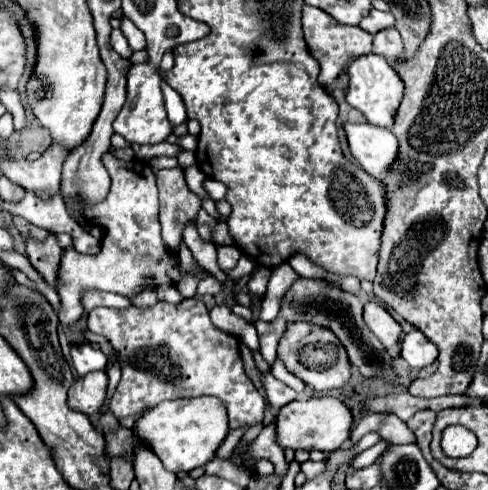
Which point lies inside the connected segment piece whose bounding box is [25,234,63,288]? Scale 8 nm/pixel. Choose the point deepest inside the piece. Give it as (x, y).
(45, 258)

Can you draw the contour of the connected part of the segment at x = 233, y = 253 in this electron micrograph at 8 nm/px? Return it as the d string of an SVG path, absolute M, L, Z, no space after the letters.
M217 246L217 256L219 256L219 266L221 270L231 270L237 266L241 258L241 250L237 246Z

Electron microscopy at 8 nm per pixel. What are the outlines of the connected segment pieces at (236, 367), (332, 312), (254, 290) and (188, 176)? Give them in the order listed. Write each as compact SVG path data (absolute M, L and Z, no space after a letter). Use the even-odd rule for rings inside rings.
M187 298L177 306L167 304L167 302L157 302L151 308L129 306L127 310L95 308L87 314L87 328L93 334L105 336L117 352L117 360L121 366L121 380L109 402L109 408L117 418L135 416L143 412L145 408L157 406L159 400L215 396L215 398L221 398L221 402L227 408L229 430L237 430L243 426L255 426L263 422L265 400L243 370L243 360L239 354L239 340L211 324L209 312L201 300Z
M299 278L293 288L285 294L285 298L281 300L281 312L277 314L277 318L273 322L255 322L257 334L259 334L259 352L265 358L265 362L269 366L273 366L273 360L277 358L277 340L281 338L281 332L285 330L285 322L295 322L295 320L305 320L317 326L325 326L331 328L337 338L343 342L343 346L347 348L349 360L353 366L359 368L359 372L367 378L383 378L383 380L395 380L393 368L391 368L391 356L385 352L385 348L381 346L381 342L369 332L369 328L363 322L363 302L361 298L349 294L349 292L339 292L335 288L327 288L323 286L319 280L311 280L311 278Z
M259 266L259 268L257 268L257 272L251 276L251 280L249 280L247 288L249 288L249 292L251 292L255 298L263 300L265 292L267 292L269 276L271 276L271 270L269 270L269 268L263 268L263 266Z
M197 164L189 166L183 170L185 172L185 180L187 180L187 186L193 188L193 192L199 196L199 198L207 198L205 190L203 190L203 180L205 180L205 174L201 172L201 168Z

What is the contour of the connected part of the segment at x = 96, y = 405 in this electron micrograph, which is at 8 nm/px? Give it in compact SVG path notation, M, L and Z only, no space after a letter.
M89 372L87 376L73 382L73 386L67 392L67 404L69 408L91 416L101 408L105 400L105 390L107 390L107 374Z

